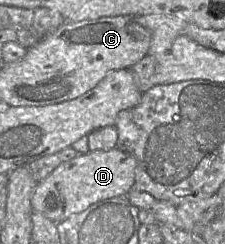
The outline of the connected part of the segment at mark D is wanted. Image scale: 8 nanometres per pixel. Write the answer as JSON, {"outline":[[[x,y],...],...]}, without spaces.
{"outline":[[[117,147],[107,151],[97,150],[80,154],[61,163],[36,185],[31,196],[31,206],[56,224],[60,223],[99,201],[127,196],[135,184],[136,167],[135,158]]]}

